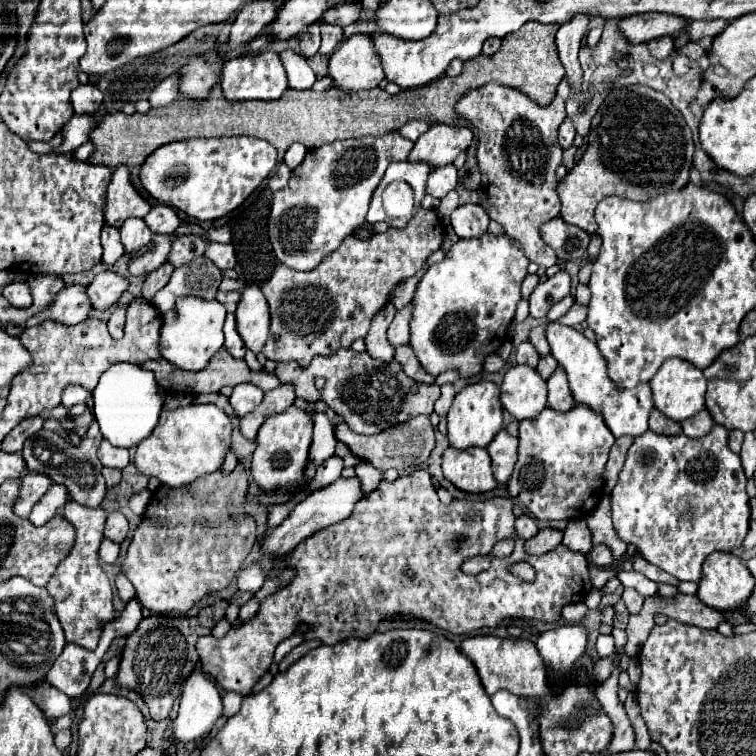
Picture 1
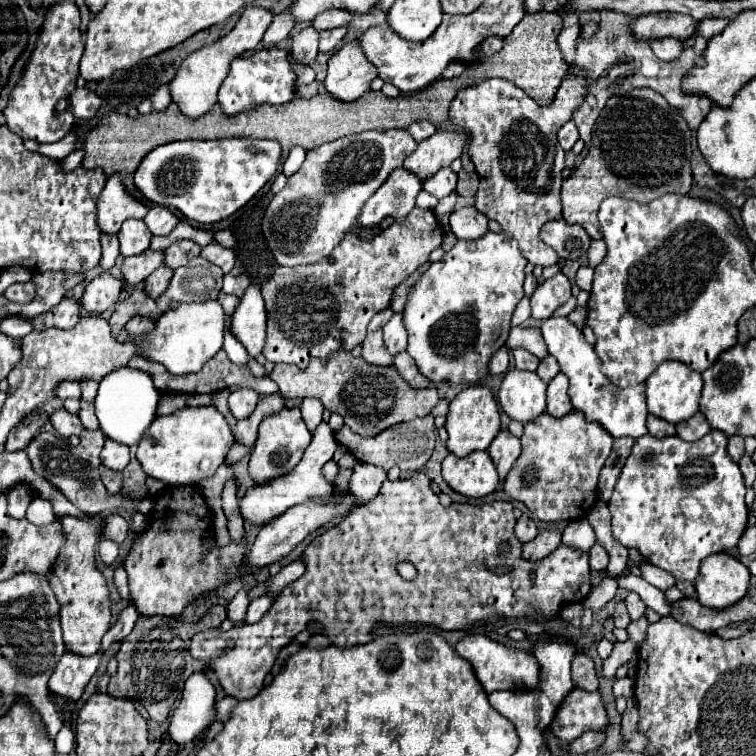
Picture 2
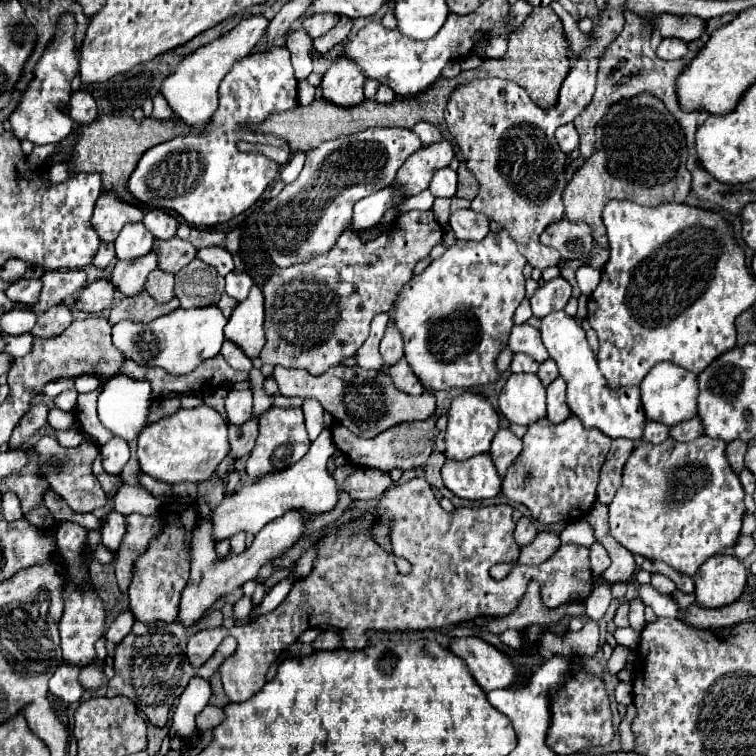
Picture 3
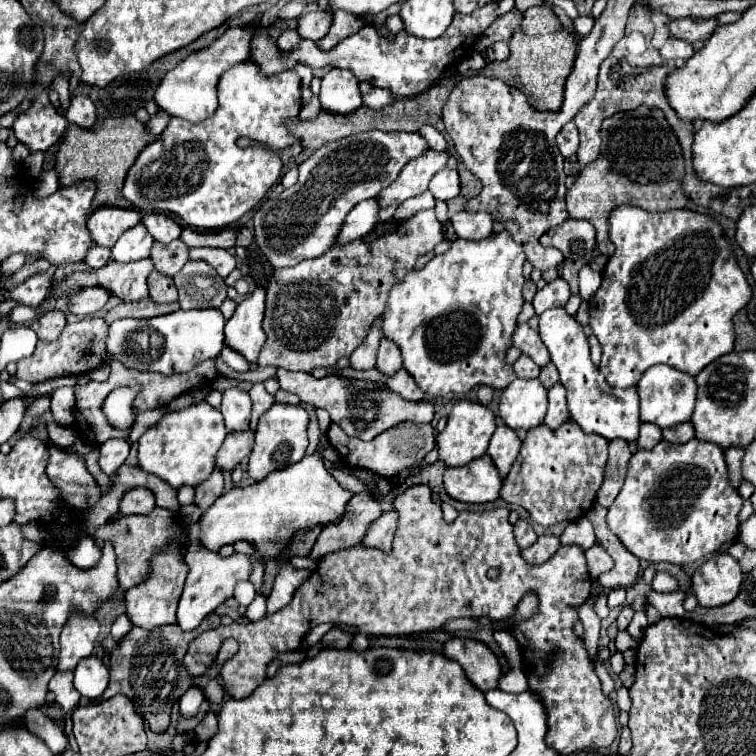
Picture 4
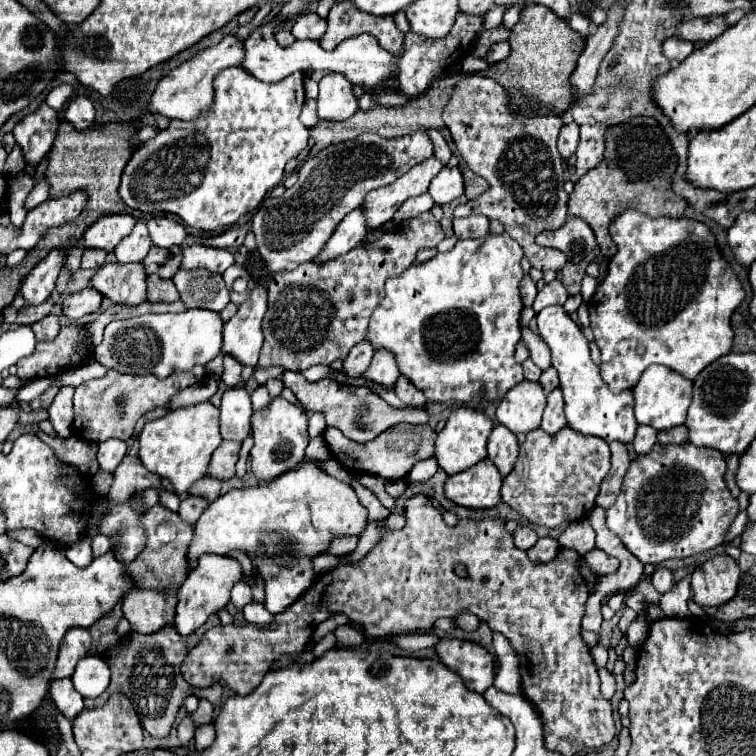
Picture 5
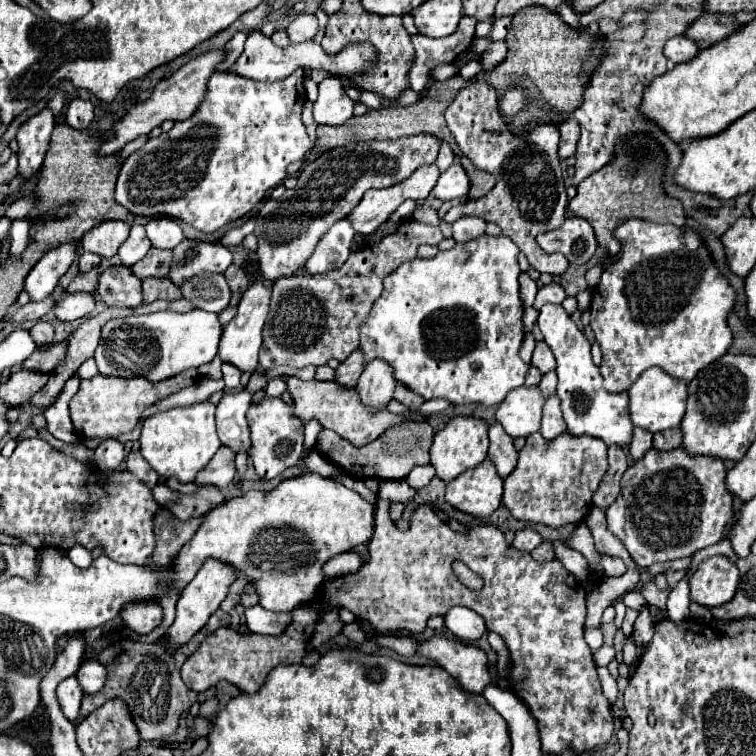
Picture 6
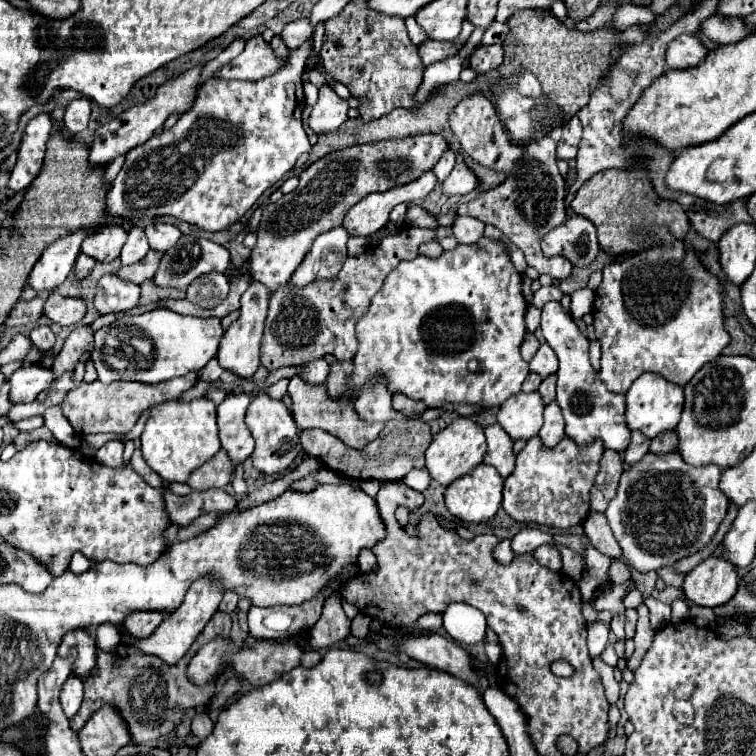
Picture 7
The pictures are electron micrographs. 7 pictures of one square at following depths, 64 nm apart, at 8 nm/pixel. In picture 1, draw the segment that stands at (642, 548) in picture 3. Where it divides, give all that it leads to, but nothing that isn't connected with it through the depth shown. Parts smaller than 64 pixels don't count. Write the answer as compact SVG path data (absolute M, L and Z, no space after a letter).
M718 424L710 434L702 438L660 436L652 430L634 438L628 450L628 458L620 472L618 484L612 490L612 522L620 540L634 544L638 552L654 566L666 570L678 580L700 580L700 568L704 560L716 552L732 552L742 546L748 532L750 508L746 494L746 476L740 464L740 456L728 448L728 430Z

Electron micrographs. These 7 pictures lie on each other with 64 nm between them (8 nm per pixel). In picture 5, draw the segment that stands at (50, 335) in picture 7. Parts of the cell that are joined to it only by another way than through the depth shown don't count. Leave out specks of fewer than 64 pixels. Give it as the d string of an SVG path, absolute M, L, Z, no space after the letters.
M46 316L42 320L38 320L36 324L32 324L32 332L36 336L36 340L54 340L60 332L60 322L56 316Z

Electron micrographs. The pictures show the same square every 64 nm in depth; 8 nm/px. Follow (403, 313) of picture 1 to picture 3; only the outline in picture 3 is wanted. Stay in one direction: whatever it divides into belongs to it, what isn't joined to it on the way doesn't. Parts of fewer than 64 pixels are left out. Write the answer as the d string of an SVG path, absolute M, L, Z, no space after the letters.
M388 322L386 334L380 342L380 354L384 358L386 366L394 366L402 356L404 356L404 344L402 344L402 336L396 330L396 326L392 322Z

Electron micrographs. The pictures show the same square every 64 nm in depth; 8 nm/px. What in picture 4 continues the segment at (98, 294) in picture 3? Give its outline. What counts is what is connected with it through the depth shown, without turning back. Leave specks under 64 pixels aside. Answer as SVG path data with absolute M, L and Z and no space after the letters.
M82 288L80 292L70 294L70 302L68 302L68 310L76 316L92 316L96 314L106 302L108 302L110 294L104 288Z

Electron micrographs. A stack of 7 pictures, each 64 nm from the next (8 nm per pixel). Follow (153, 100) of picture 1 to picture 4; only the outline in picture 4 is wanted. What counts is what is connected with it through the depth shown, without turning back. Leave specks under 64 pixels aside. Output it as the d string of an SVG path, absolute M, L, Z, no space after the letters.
M158 110L158 114L156 114L156 116L152 116L152 118L150 118L150 122L146 122L146 126L148 126L148 134L150 134L150 130L152 130L152 134L154 134L154 136L158 136L158 134L166 128L168 120L170 120L170 116L168 116L164 110Z

